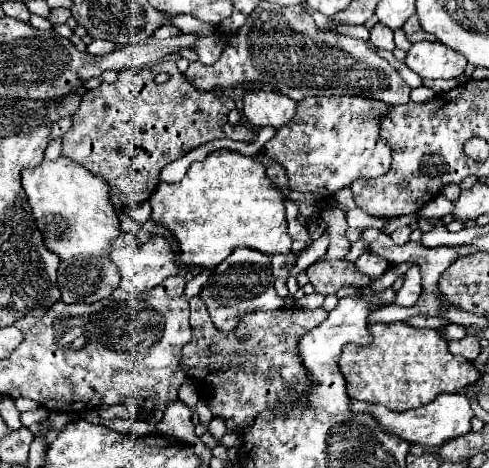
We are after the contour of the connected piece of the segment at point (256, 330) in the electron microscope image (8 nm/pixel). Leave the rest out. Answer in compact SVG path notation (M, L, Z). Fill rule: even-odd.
M192 297L189 305L192 341L182 349L182 367L188 377L200 381L210 391L208 405L214 415L224 417L228 431L252 425L254 417L264 409L296 403L308 389L310 381L298 359L298 341L326 319L326 311L320 307L314 311L282 307L278 311L248 313L240 319L234 333L224 335L212 325L200 297ZM208 347L212 347L214 353L210 353Z

